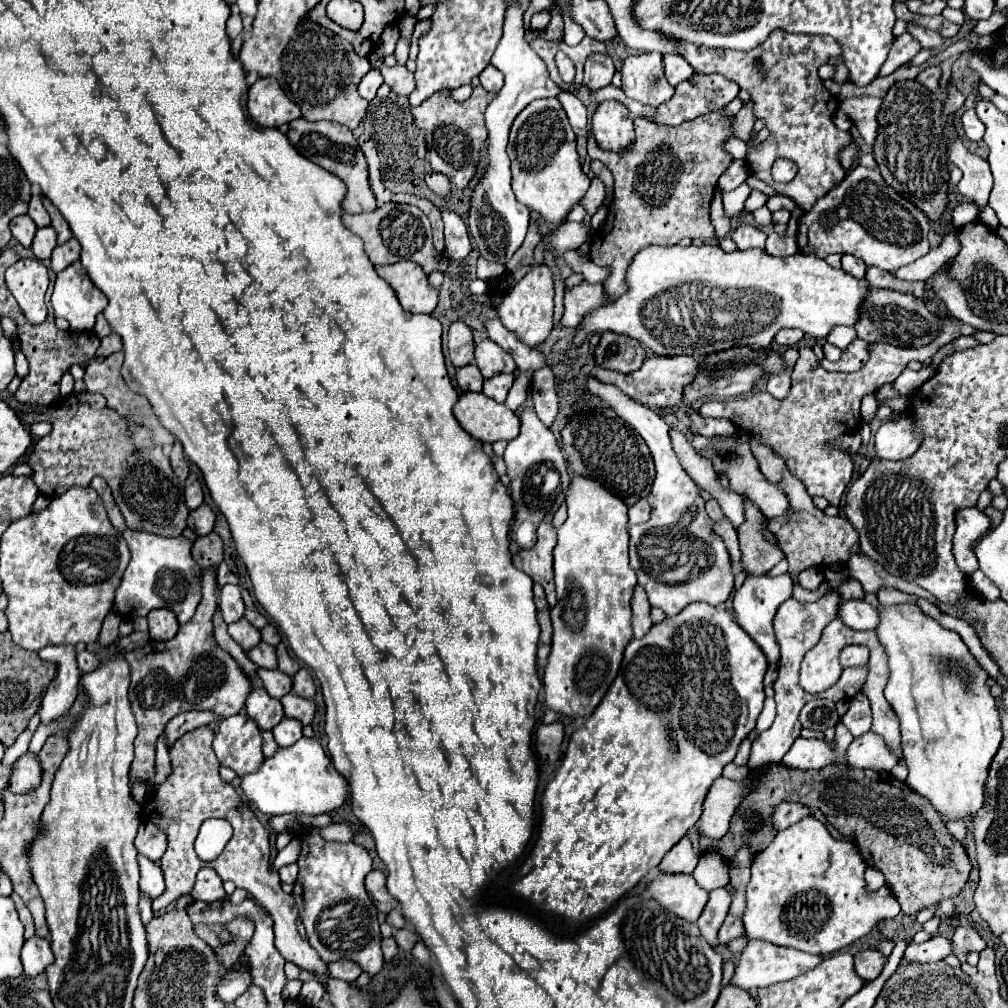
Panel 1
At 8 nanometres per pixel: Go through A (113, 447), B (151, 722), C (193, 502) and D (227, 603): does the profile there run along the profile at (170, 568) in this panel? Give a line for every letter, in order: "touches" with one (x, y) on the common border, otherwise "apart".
A: touches (153, 533)
B: touches (199, 600)
C: apart
D: apart

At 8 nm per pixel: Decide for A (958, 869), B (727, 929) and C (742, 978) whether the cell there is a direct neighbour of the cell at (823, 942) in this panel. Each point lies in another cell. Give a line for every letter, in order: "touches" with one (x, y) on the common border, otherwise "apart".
A: touches (858, 850)
B: touches (743, 925)
C: touches (782, 945)

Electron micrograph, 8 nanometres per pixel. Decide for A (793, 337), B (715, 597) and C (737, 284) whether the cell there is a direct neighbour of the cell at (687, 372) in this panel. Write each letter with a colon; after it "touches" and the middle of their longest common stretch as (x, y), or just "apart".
A: apart
B: touches (621, 391)
C: touches (678, 355)

